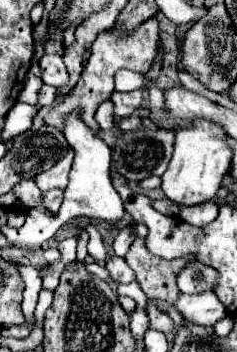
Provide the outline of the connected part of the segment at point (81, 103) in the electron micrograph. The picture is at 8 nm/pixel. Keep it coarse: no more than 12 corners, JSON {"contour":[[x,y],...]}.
{"contour":[[157,18],[129,36],[101,32],[77,86],[43,124],[63,132],[77,108],[93,132],[121,68],[147,74],[159,48]]}

